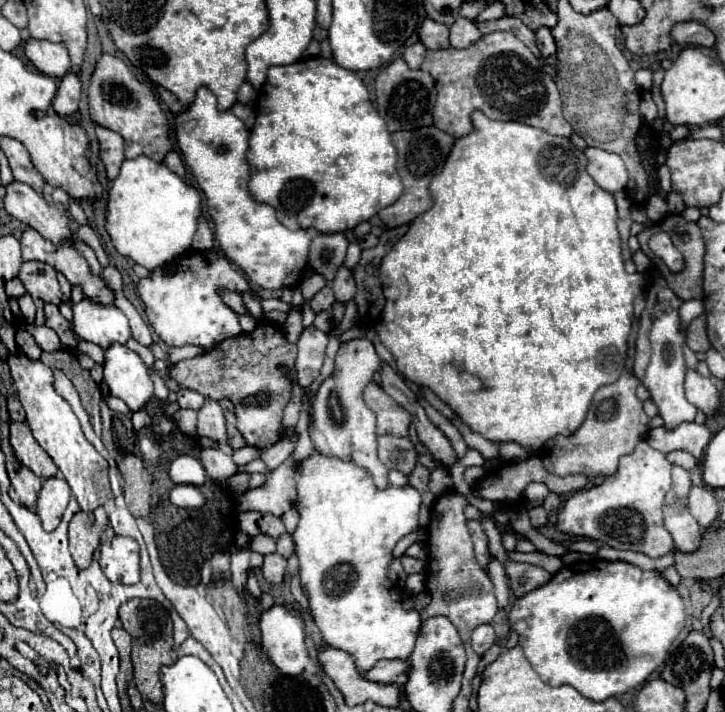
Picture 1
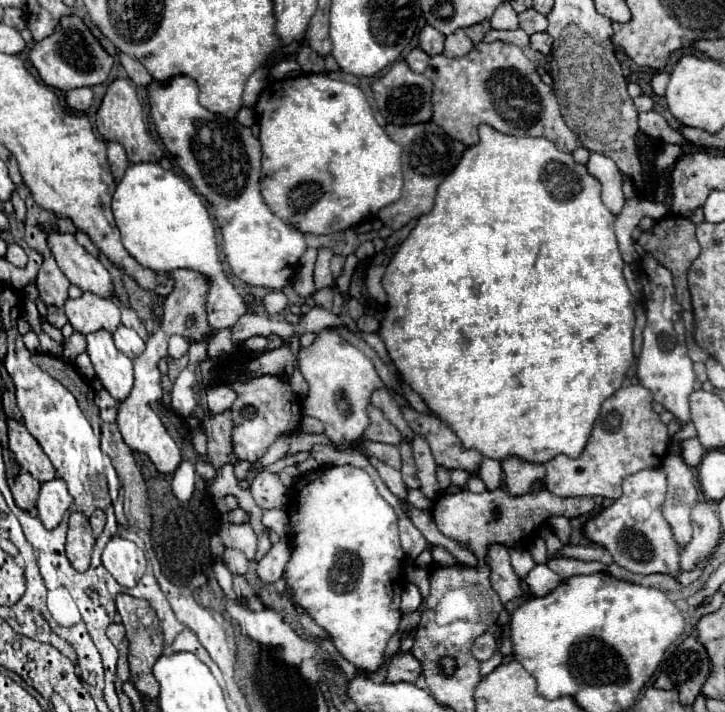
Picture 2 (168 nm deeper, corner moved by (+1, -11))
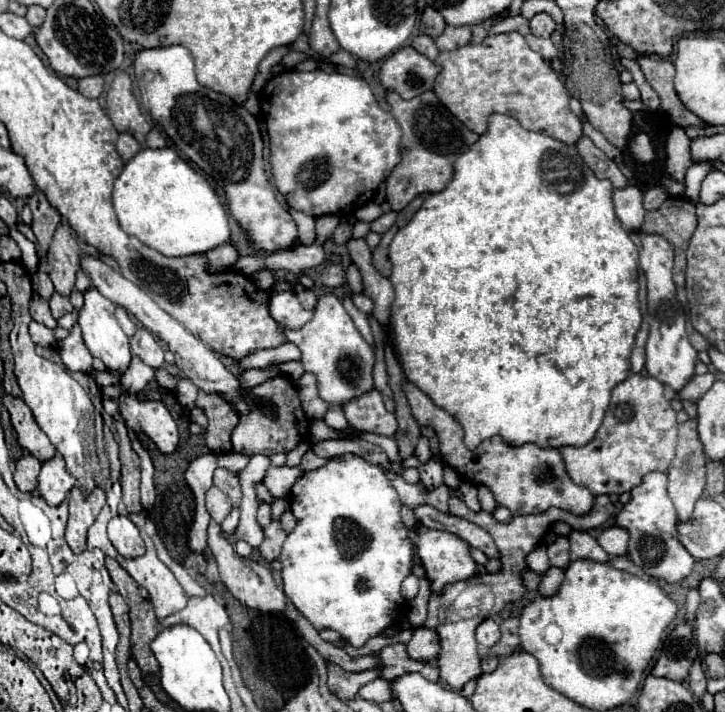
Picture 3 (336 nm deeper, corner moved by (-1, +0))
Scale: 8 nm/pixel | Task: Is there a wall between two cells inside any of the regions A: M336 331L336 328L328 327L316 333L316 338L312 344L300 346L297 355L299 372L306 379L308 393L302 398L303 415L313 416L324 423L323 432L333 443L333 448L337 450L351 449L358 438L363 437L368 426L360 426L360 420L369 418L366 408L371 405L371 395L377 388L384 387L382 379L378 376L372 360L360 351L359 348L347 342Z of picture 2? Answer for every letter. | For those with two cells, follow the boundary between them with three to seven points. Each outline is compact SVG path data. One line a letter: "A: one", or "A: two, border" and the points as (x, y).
A: one

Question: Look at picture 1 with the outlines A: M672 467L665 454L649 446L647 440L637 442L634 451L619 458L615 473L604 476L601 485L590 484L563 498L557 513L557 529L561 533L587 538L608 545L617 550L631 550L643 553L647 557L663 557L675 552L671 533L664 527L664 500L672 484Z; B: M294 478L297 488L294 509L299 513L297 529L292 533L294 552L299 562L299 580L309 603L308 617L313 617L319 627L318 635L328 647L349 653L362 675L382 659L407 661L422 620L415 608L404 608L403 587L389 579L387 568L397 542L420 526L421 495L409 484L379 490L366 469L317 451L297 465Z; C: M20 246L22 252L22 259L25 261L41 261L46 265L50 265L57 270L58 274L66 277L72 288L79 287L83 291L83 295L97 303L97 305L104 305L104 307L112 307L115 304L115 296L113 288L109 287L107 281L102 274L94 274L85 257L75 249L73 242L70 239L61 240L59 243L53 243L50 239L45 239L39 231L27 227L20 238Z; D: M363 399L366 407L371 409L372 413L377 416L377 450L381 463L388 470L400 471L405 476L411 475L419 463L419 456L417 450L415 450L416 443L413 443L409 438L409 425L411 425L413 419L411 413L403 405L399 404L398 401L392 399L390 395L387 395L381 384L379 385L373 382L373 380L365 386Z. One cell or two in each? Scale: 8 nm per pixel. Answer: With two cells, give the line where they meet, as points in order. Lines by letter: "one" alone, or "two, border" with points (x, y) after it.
A: one
B: one
C: one
D: two, border (378, 436), (388, 433), (395, 436), (408, 436)

